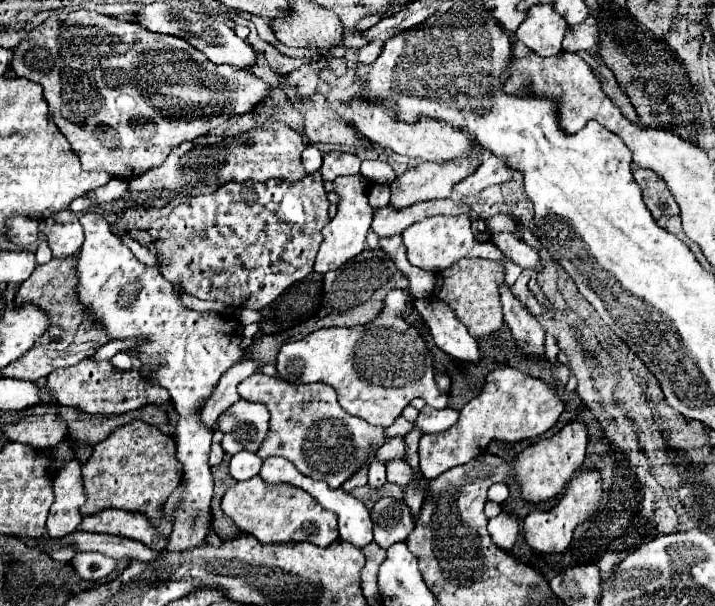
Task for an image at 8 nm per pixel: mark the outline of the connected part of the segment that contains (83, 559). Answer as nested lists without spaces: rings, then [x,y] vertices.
[[[78,552],[72,558],[72,566],[74,570],[80,574],[80,578],[84,580],[102,580],[106,578],[110,572],[116,570],[116,560],[108,558],[100,552]]]

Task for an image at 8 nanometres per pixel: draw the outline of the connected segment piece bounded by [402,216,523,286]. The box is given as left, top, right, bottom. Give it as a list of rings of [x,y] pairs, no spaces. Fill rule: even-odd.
[[[432,216],[426,218],[422,222],[412,224],[410,228],[406,228],[402,232],[404,238],[404,246],[408,250],[408,260],[412,266],[418,266],[422,270],[428,272],[438,272],[454,262],[458,262],[464,256],[474,256],[474,258],[490,258],[490,260],[502,260],[504,262],[506,281],[505,286],[512,286],[523,269],[517,264],[514,264],[510,258],[506,258],[494,244],[491,242],[478,242],[472,234],[470,228],[470,216]]]

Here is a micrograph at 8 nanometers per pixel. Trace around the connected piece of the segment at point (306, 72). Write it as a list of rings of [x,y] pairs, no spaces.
[[[306,64],[294,72],[290,72],[284,80],[286,86],[294,88],[300,100],[308,100],[318,84],[318,72],[324,68],[324,64]]]

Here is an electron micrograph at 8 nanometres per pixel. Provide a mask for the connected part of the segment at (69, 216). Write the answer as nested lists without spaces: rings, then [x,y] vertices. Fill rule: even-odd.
[[[64,210],[40,222],[40,232],[48,238],[54,258],[66,258],[80,250],[84,240],[84,230],[78,216]]]

